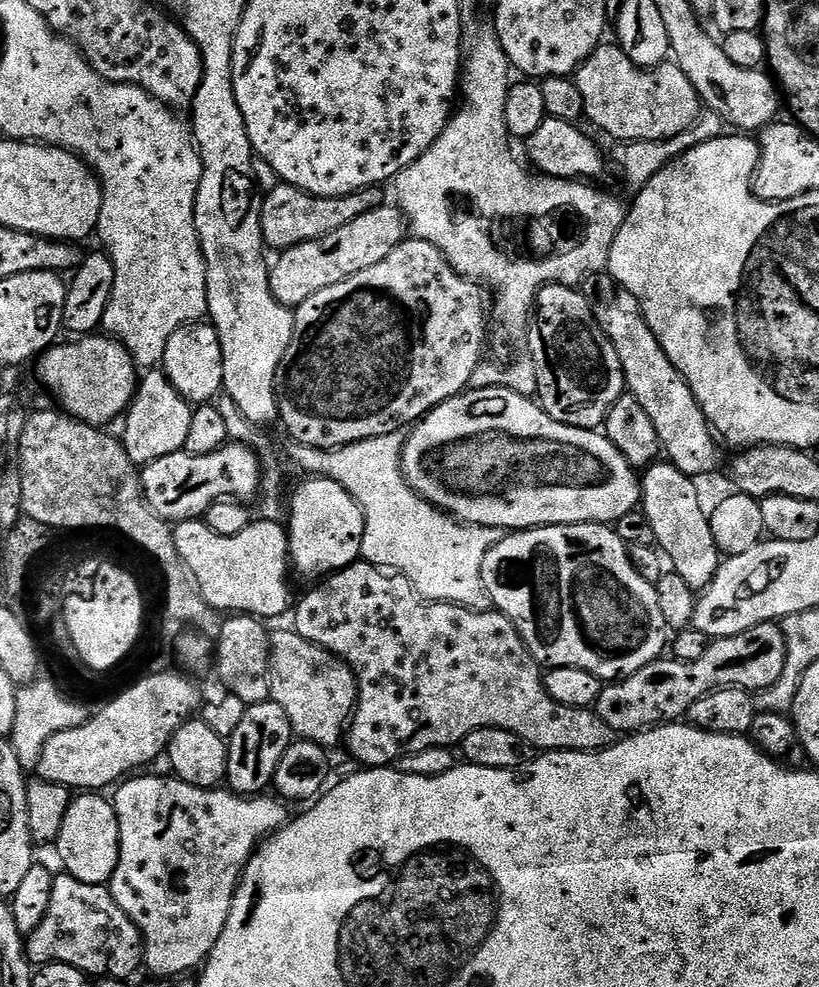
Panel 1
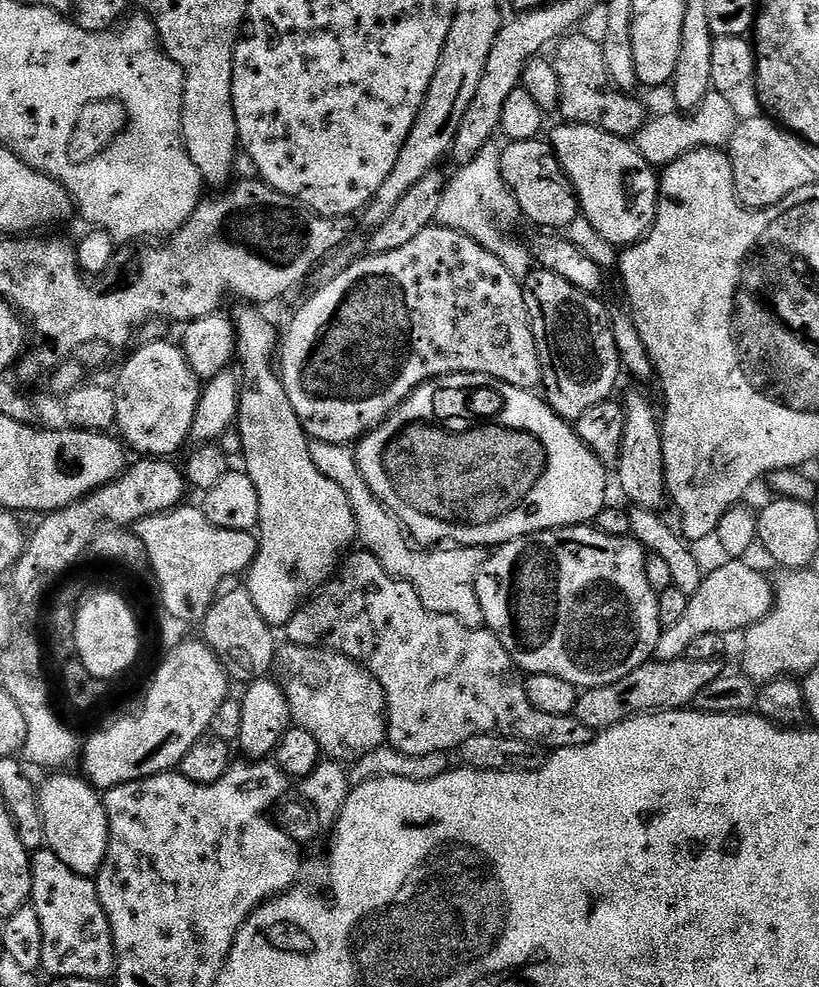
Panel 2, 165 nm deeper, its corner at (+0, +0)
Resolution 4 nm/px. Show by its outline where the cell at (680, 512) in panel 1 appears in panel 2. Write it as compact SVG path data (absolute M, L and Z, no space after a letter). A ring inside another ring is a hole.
M640 392L623 397L622 403L626 414L626 434L622 438L622 454L618 465L620 488L633 500L631 503L635 507L663 509L663 504L668 500L668 487L660 437L662 420L657 405L655 408Z

